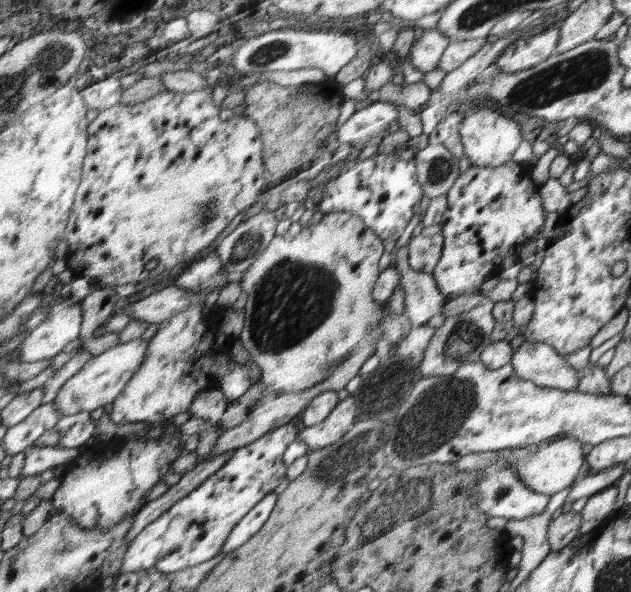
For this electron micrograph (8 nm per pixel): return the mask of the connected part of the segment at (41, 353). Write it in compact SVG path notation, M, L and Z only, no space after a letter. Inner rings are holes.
M60 296L50 309L47 321L17 348L21 361L33 363L57 357L71 341L81 337L83 321L81 302Z

